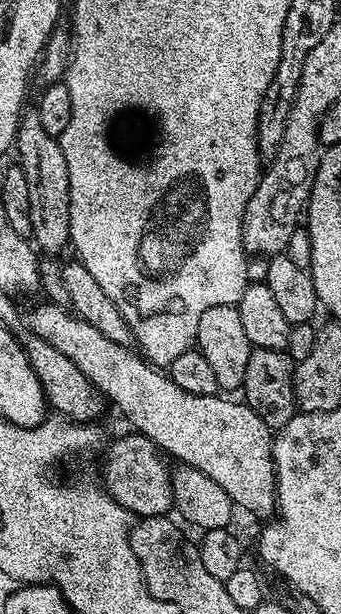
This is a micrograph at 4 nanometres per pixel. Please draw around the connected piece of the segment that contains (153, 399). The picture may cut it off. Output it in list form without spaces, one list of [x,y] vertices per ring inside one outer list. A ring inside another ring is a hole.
[[[43,301],[42,306],[38,306],[31,312],[30,318],[28,317],[28,329],[36,336],[40,336],[44,340],[48,340],[48,344],[52,344],[52,348],[56,348],[56,352],[64,352],[64,356],[68,356],[68,360],[72,360],[72,364],[76,364],[76,368],[80,368],[80,372],[84,372],[84,376],[88,376],[88,380],[92,380],[92,384],[101,392],[103,399],[107,403],[110,402],[131,422],[133,429],[137,433],[142,434],[148,440],[152,440],[154,445],[159,450],[165,452],[171,459],[179,458],[177,461],[183,466],[191,466],[200,472],[204,472],[204,476],[209,476],[210,479],[216,480],[216,484],[220,484],[220,488],[224,488],[224,492],[228,492],[228,496],[234,501],[235,507],[239,511],[247,510],[250,514],[255,514],[256,517],[266,520],[277,511],[278,508],[278,481],[276,480],[276,472],[274,471],[274,440],[272,431],[266,427],[264,420],[260,420],[260,416],[256,416],[256,412],[252,412],[252,408],[247,406],[245,401],[237,400],[233,402],[233,397],[219,396],[213,394],[212,396],[192,396],[192,392],[184,392],[184,388],[179,388],[178,385],[172,384],[169,373],[163,372],[159,367],[150,365],[141,353],[135,352],[131,347],[122,347],[116,344],[113,340],[108,340],[99,329],[94,328],[92,324],[88,324],[77,314],[71,312],[67,307],[57,306],[51,302]]]

